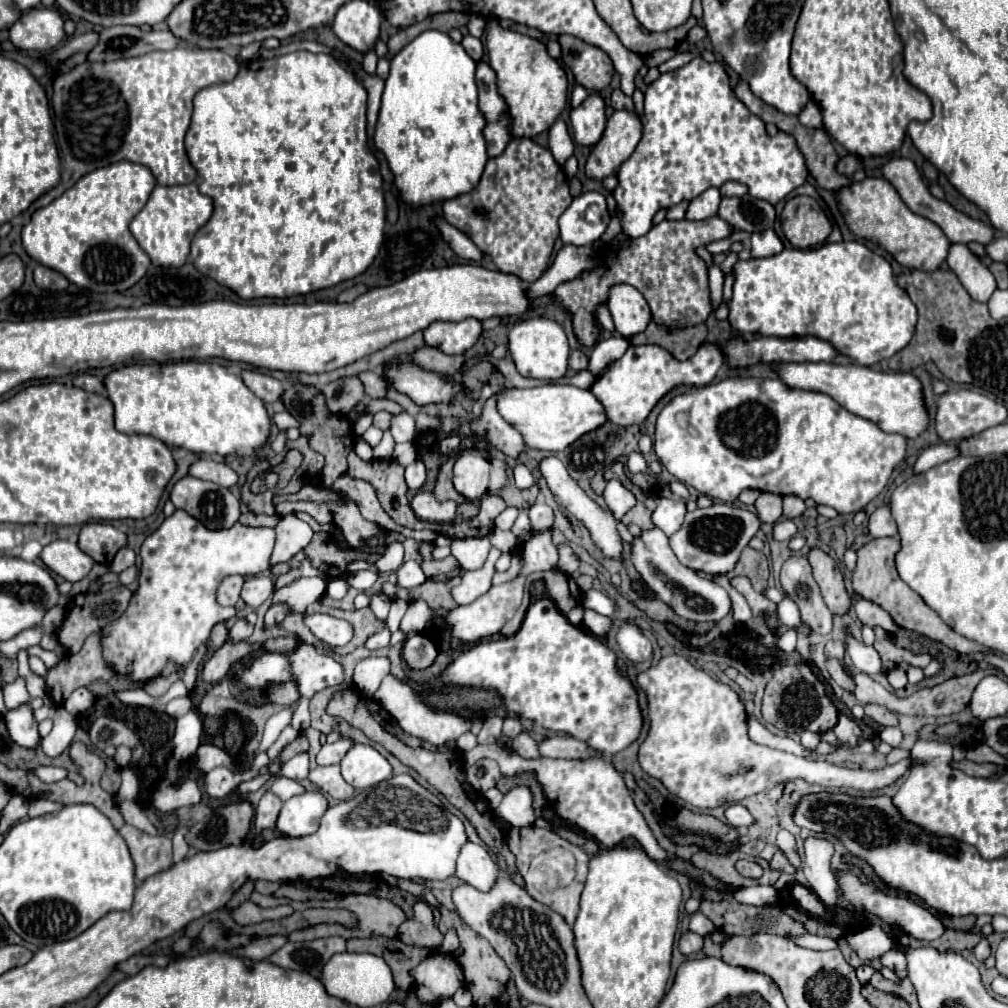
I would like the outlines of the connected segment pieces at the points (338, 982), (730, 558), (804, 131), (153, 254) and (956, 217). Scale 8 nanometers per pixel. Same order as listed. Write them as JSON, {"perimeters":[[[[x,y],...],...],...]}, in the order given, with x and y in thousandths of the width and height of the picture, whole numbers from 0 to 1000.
{"perimeters":[[[[333,945],[327,949],[327,953],[319,959],[319,969],[317,969],[321,981],[325,987],[339,991],[347,997],[353,999],[371,999],[371,997],[379,997],[381,993],[385,993],[385,989],[389,987],[391,973],[389,973],[389,965],[387,959],[383,957],[383,953],[379,949],[367,947],[367,945]]],[[[708,499],[706,503],[683,509],[675,527],[665,531],[665,543],[671,549],[673,557],[688,566],[720,568],[730,561],[734,547],[742,541],[742,537],[750,531],[752,525],[754,515],[748,509],[728,501]]],[[[734,80],[734,82],[730,84],[730,94],[732,94],[732,98],[734,98],[748,114],[752,114],[758,122],[768,122],[774,130],[778,130],[778,132],[782,132],[782,134],[786,134],[786,136],[790,138],[792,148],[794,148],[796,154],[798,154],[798,162],[800,162],[802,170],[806,172],[806,176],[810,178],[810,182],[812,182],[813,186],[817,186],[817,188],[821,188],[821,189],[829,189],[829,188],[833,188],[833,186],[837,186],[837,184],[843,184],[843,178],[831,174],[829,168],[827,168],[827,164],[829,164],[829,160],[831,160],[831,154],[829,154],[829,150],[827,150],[827,146],[825,146],[821,134],[817,132],[817,128],[802,128],[802,126],[796,126],[796,122],[792,122],[792,116],[790,116],[790,114],[780,114],[780,112],[774,112],[772,108],[768,108],[766,104],[760,104],[756,98],[752,98],[752,96],[746,94],[746,90],[742,88],[742,82],[740,82],[740,80]]],[[[194,182],[161,186],[155,184],[143,207],[129,221],[129,229],[147,251],[149,259],[157,265],[181,265],[188,251],[188,239],[192,231],[208,217],[210,197],[196,189]]],[[[891,156],[891,158],[883,158],[881,162],[875,164],[875,174],[887,184],[887,188],[891,189],[891,193],[895,195],[895,199],[897,199],[907,211],[911,211],[911,213],[927,219],[927,221],[937,229],[937,233],[938,233],[944,241],[970,239],[970,241],[978,243],[978,241],[982,241],[982,239],[986,237],[984,225],[976,223],[974,219],[968,219],[968,217],[960,215],[960,213],[956,213],[956,211],[952,211],[952,209],[948,209],[942,201],[938,201],[938,199],[935,199],[935,197],[929,197],[929,195],[921,189],[915,174],[911,172],[909,164],[907,164],[903,158],[893,158],[893,156]]]]}

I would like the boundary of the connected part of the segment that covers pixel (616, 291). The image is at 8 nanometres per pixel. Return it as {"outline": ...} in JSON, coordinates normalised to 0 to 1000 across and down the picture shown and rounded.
{"outline":[[[613,281],[603,287],[603,307],[611,328],[619,334],[639,328],[645,318],[645,305],[639,293],[623,281]]]}

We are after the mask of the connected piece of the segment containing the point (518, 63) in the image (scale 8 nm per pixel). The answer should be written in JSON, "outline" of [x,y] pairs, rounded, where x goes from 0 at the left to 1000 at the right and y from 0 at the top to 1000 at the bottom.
{"outline":[[[488,21],[484,25],[482,45],[486,55],[486,66],[494,74],[494,92],[500,96],[504,104],[504,114],[508,118],[506,134],[530,138],[532,134],[544,130],[562,104],[563,80],[560,68],[552,63],[552,59],[544,55],[542,45],[538,41],[532,41],[506,29],[498,29],[494,21]]]}

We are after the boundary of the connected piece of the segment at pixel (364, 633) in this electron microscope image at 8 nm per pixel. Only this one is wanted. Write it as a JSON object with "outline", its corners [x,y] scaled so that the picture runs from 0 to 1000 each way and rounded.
{"outline":[[[365,602],[353,604],[353,606],[327,604],[325,608],[331,610],[331,612],[337,612],[337,614],[343,614],[343,616],[347,616],[351,620],[351,632],[349,632],[349,636],[343,642],[339,642],[339,644],[331,644],[333,648],[347,648],[353,642],[361,642],[361,638],[365,636],[365,632],[369,632],[371,628],[375,628],[375,626],[381,624],[381,616],[377,616],[375,612],[371,612],[371,608]]]}

